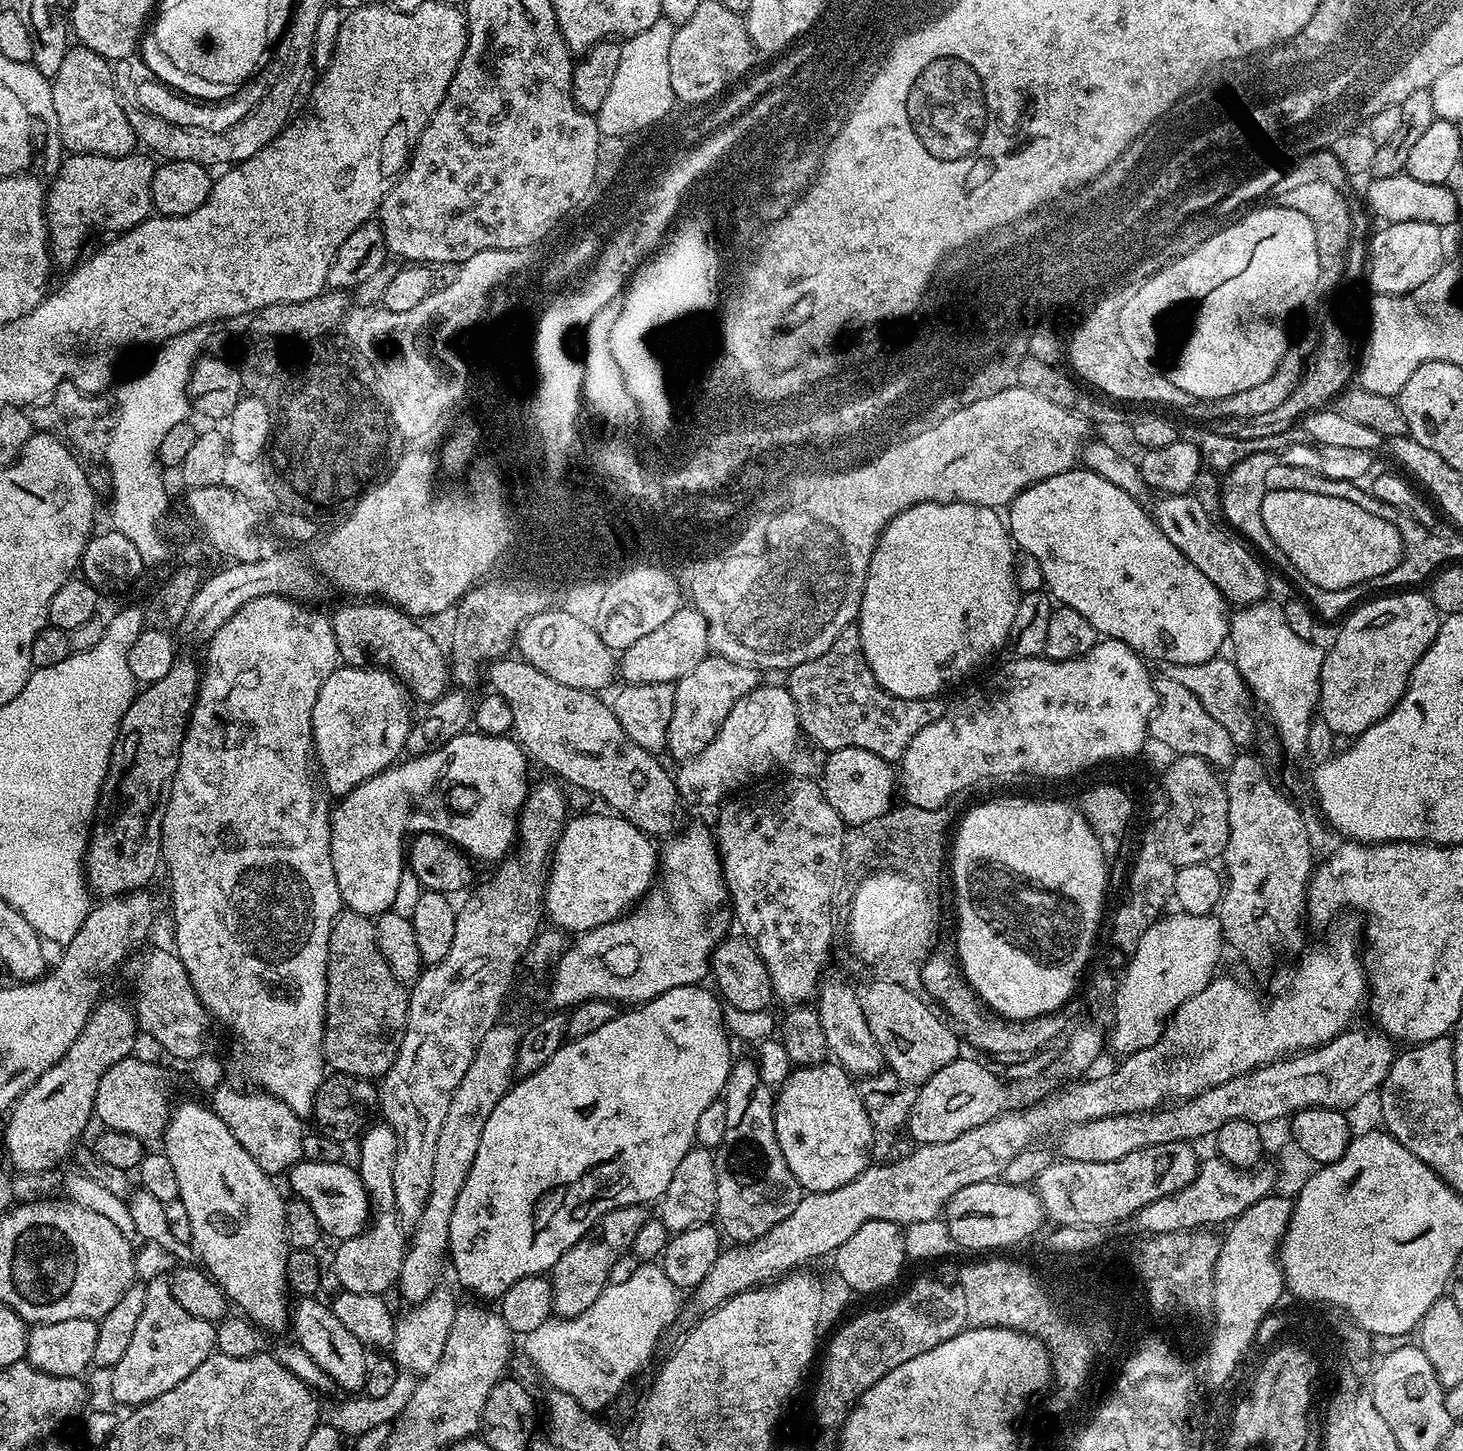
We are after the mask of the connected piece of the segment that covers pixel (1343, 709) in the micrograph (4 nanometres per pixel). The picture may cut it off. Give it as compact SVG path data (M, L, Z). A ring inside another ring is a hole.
M1400 590L1395 594L1380 594L1375 598L1369 599L1367 602L1361 603L1359 606L1351 609L1347 613L1346 619L1339 625L1340 633L1332 640L1332 645L1327 645L1324 653L1324 661L1322 662L1322 674L1320 675L1320 699L1318 701L1318 716L1324 719L1324 724L1332 732L1337 732L1340 736L1348 736L1347 738L1355 738L1363 734L1371 724L1376 724L1383 716L1388 714L1390 710L1400 701L1402 694L1408 689L1408 679L1412 676L1412 671L1416 663L1422 658L1422 654L1426 654L1428 647L1434 642L1434 638L1440 629L1442 613L1434 606L1431 595L1420 593L1420 590Z

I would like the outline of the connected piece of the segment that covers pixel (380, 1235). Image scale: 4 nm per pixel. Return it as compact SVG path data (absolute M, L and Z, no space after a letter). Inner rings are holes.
M383 1122L371 1125L359 1137L360 1164L358 1171L362 1178L362 1186L368 1191L370 1219L364 1229L354 1238L343 1241L332 1260L332 1268L336 1271L336 1280L346 1292L364 1295L381 1295L387 1288L397 1283L402 1270L406 1251L406 1234L396 1218L394 1202L394 1158L396 1157L396 1139L391 1128Z

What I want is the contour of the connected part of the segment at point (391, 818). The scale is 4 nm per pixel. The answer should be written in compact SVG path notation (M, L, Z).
M465 730L450 738L450 742L438 750L397 762L374 778L362 782L353 792L347 792L337 803L340 805L330 812L332 861L341 905L347 911L369 918L381 916L391 909L409 834L436 832L460 847L476 862L503 860L509 855L518 836L520 808L528 797L530 787L528 764L529 757L511 735L487 736L475 730Z

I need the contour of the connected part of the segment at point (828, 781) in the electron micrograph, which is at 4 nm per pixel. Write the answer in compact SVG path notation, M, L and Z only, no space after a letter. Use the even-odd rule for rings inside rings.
M857 748L828 752L824 758L824 773L819 776L818 783L826 802L834 806L834 814L848 826L882 818L893 807L892 795L898 792L898 776L893 765L878 758L878 754L870 754L870 750Z

